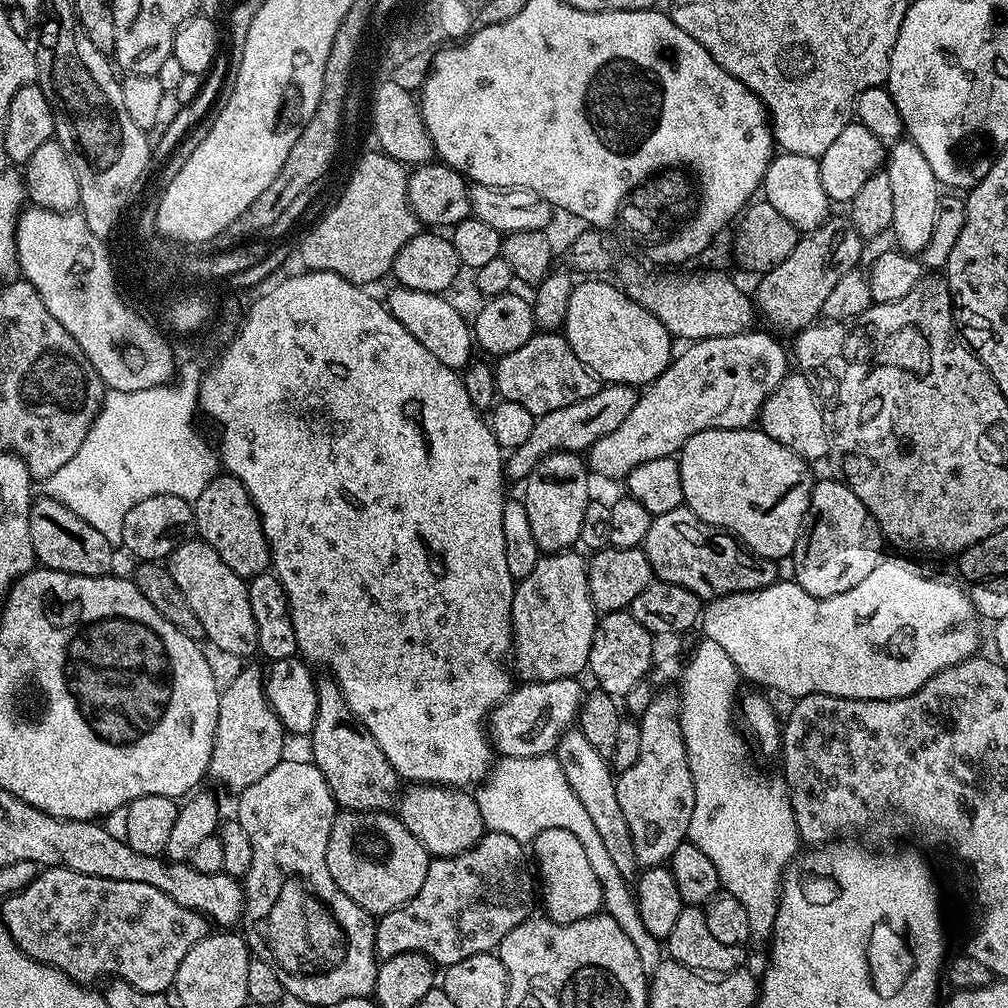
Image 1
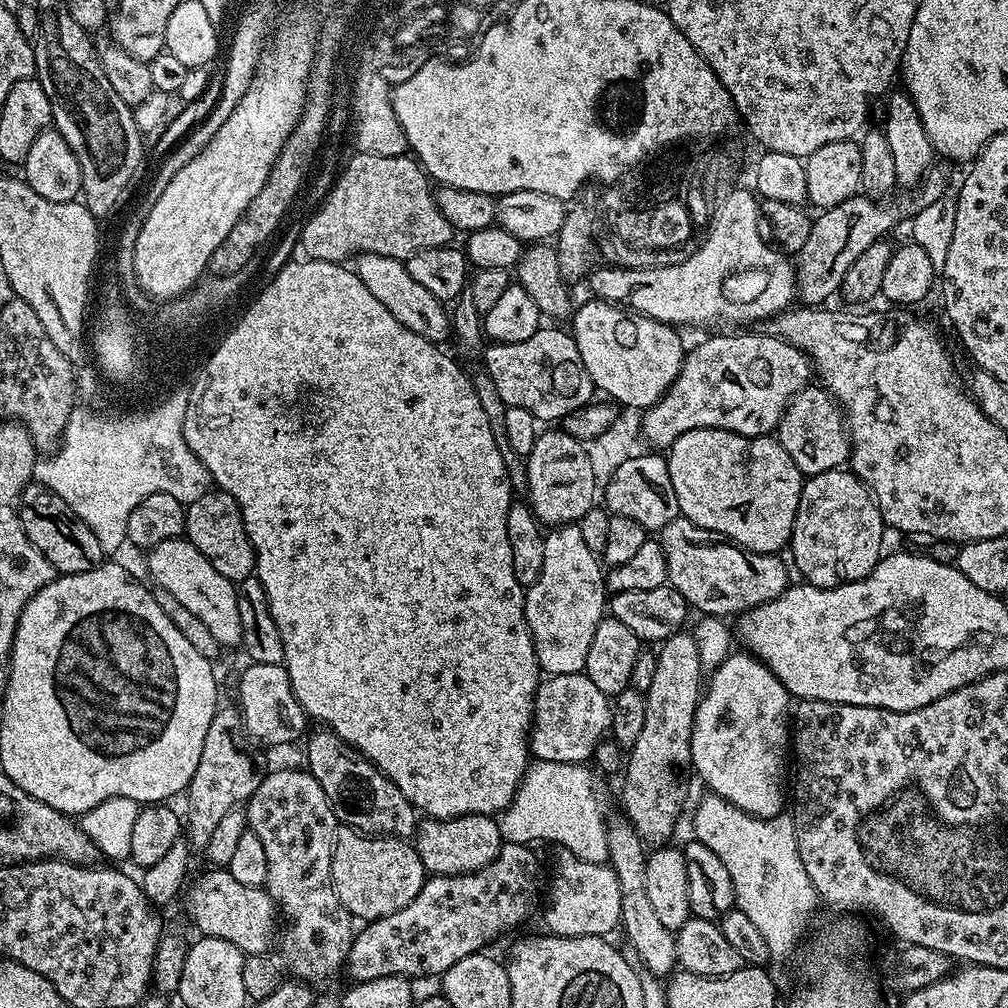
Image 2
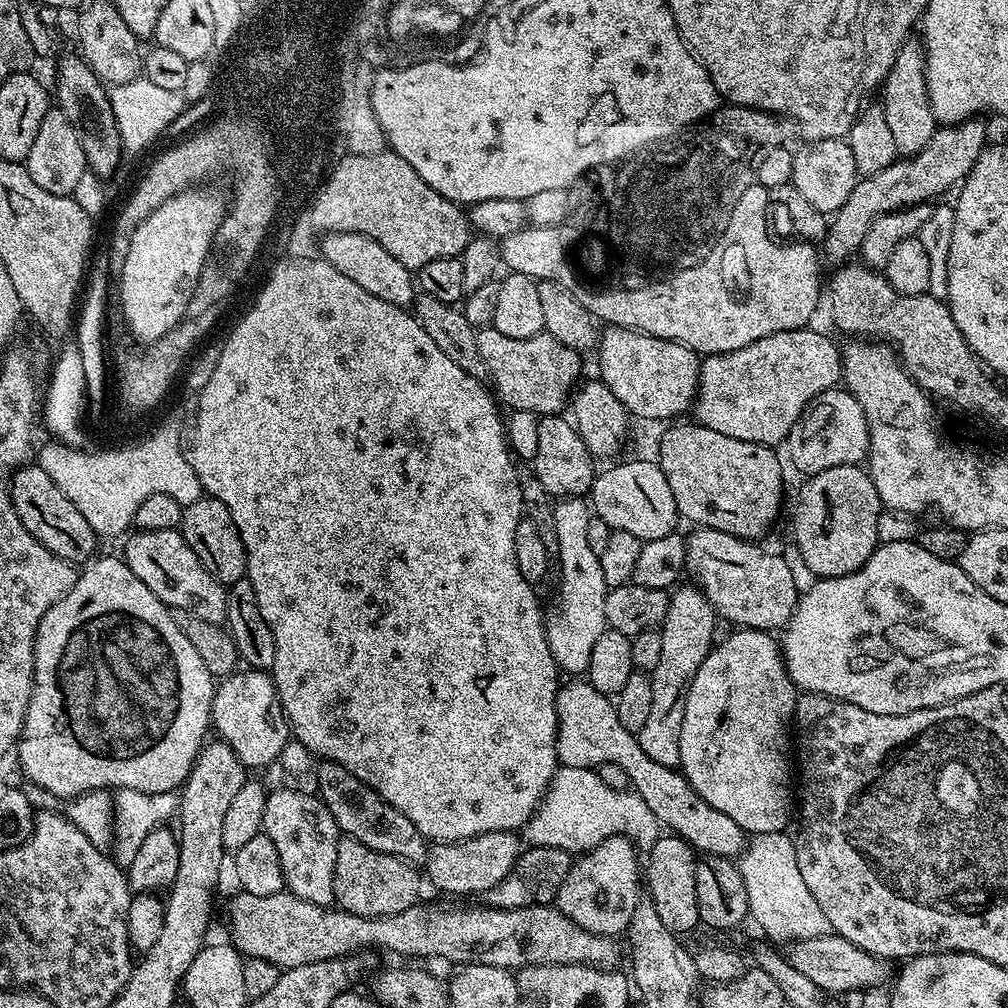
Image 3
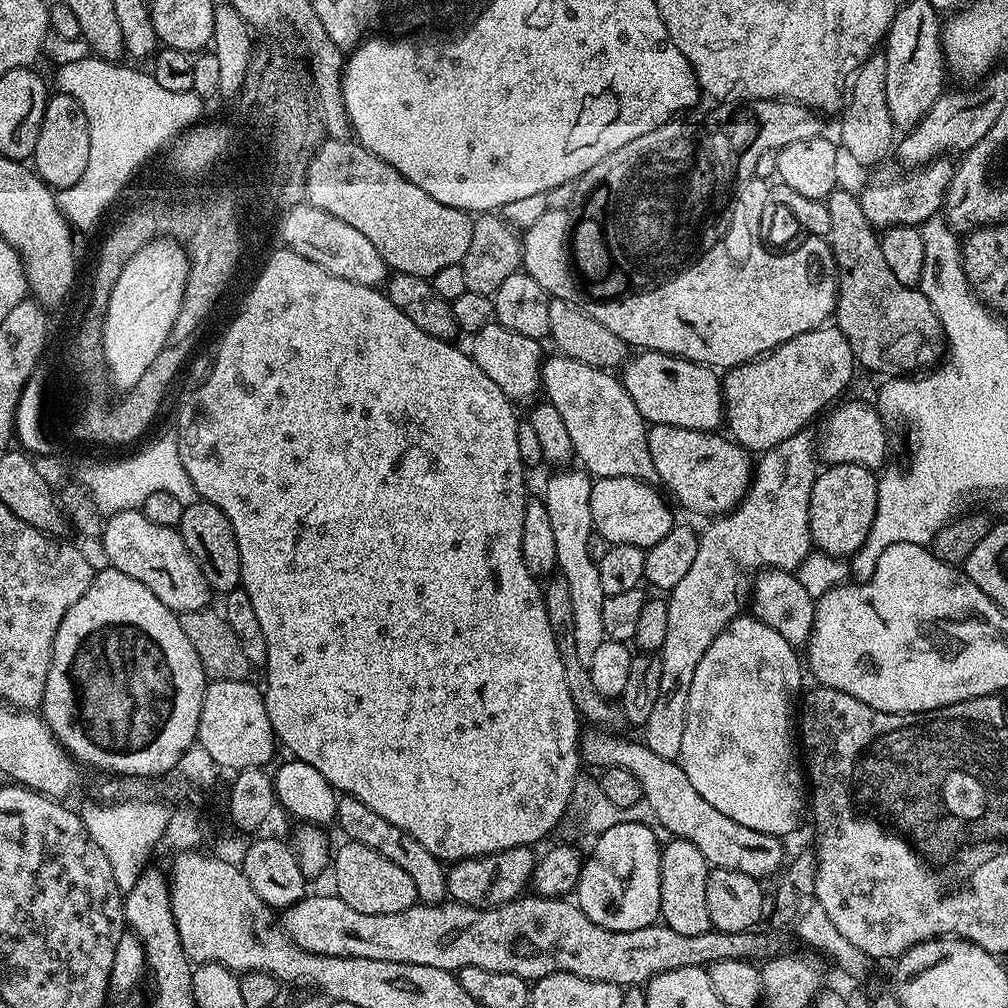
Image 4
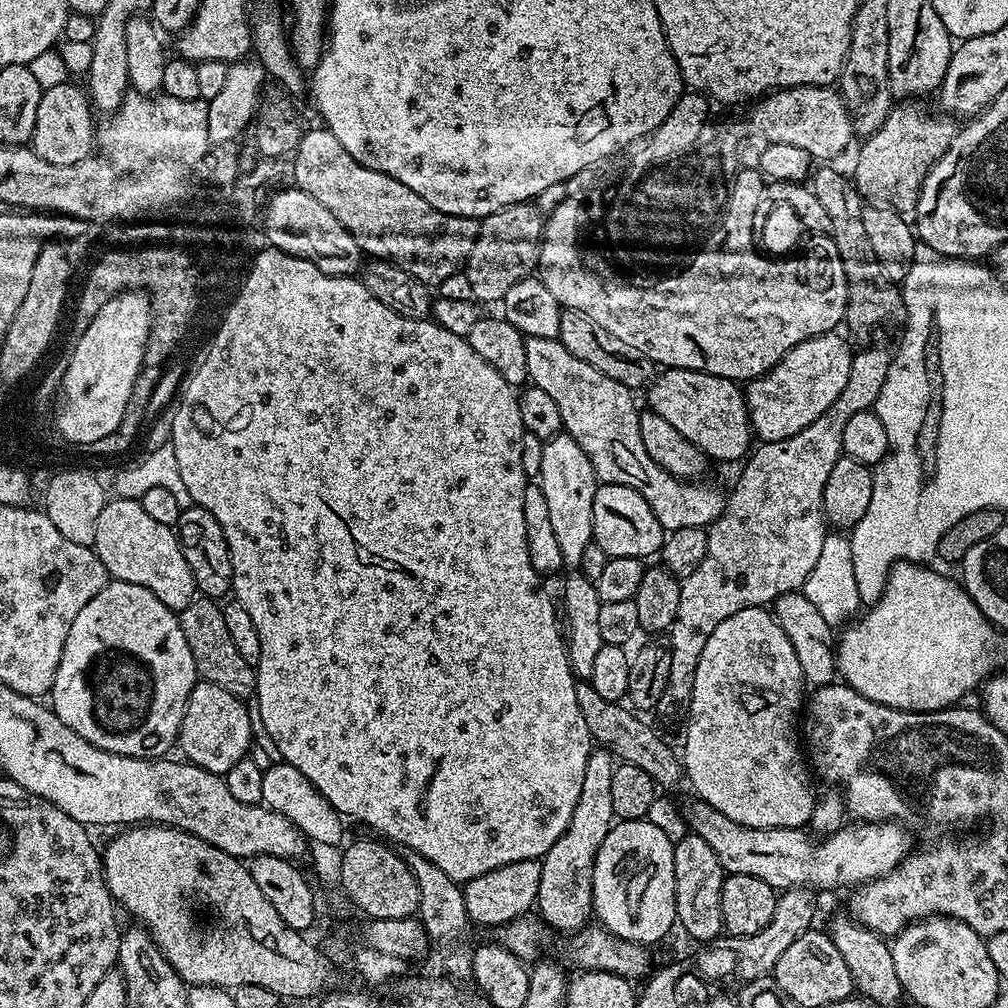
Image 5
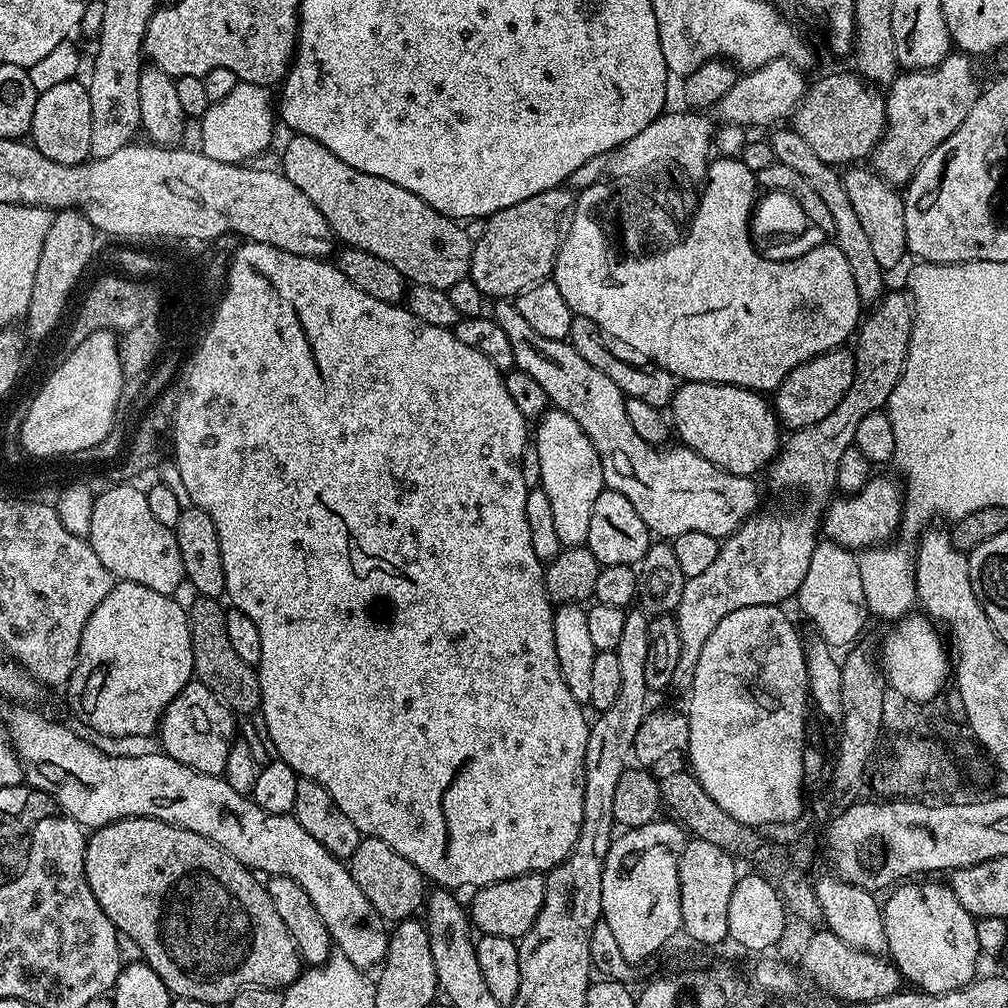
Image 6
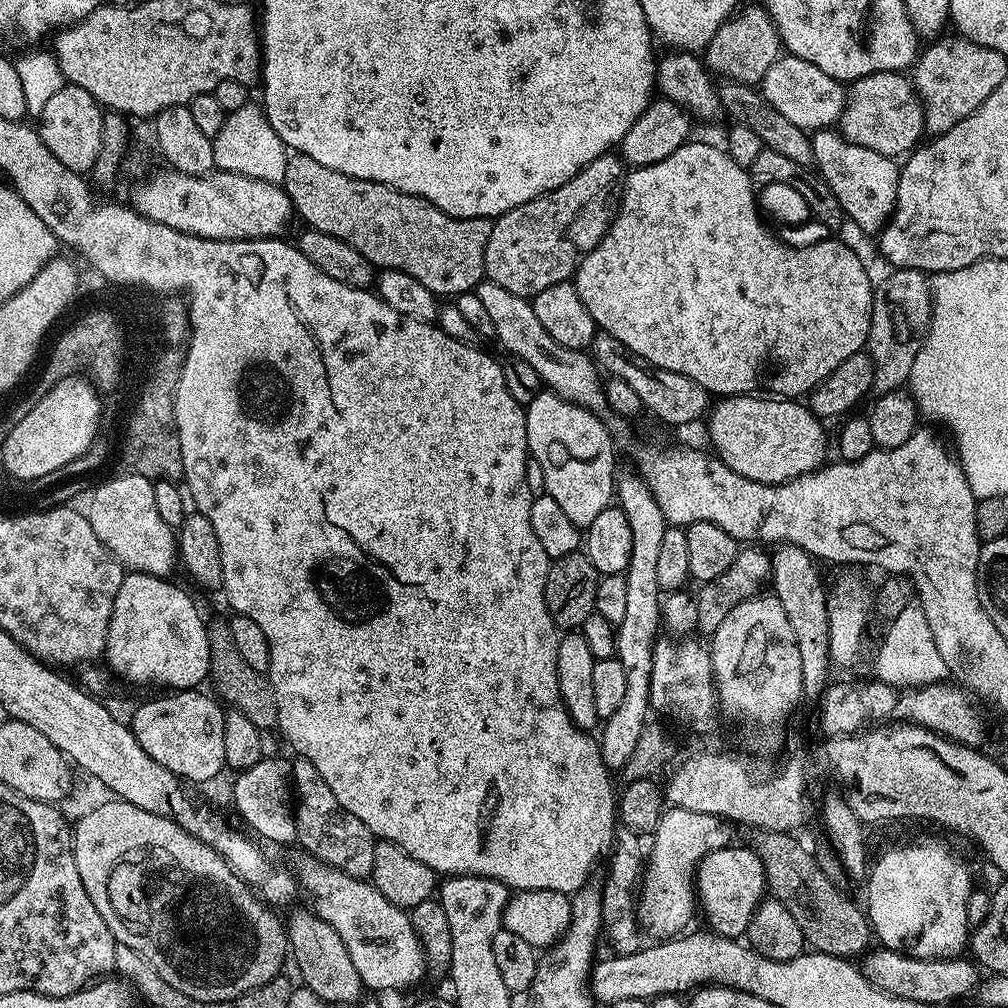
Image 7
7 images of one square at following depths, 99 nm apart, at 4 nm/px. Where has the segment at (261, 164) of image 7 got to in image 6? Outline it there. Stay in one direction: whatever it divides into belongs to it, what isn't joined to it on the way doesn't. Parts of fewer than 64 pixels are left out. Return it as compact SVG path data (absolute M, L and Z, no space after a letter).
M239 81L221 103L211 104L200 118L200 150L204 156L227 164L242 164L260 155L274 136L274 96L269 87Z

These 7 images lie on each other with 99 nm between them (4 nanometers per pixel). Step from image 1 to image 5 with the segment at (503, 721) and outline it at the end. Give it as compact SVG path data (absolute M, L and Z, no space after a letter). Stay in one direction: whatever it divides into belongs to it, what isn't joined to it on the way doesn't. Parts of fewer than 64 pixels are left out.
M693 799L693 804L683 805L682 815L697 836L701 836L718 854L718 862L728 874L750 874L750 878L762 878L770 887L777 890L790 888L845 888L851 890L859 885L868 884L871 880L890 874L913 851L914 843L908 835L905 825L895 822L852 822L840 828L833 836L813 838L804 828L755 828L742 826L734 818L726 818L718 810L711 808L705 800Z

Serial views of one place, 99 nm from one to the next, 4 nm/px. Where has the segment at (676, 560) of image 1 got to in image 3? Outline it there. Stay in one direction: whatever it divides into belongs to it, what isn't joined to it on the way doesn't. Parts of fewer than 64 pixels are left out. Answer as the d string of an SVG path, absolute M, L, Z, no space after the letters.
M697 527L692 533L687 533L684 545L686 546L686 562L684 567L687 575L693 576L695 587L704 593L705 598L712 604L717 617L721 621L729 620L744 630L780 630L792 617L796 609L798 593L794 586L789 567L780 554L775 551L767 552L759 548L759 543L750 540L741 540L738 536L731 536L713 528Z

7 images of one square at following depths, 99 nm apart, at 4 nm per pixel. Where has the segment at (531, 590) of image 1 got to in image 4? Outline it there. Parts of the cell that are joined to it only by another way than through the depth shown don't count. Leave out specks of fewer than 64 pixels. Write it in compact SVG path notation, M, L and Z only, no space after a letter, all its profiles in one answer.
M556 470L544 488L542 499L550 514L554 529L554 546L558 550L556 566L569 582L573 594L574 633L578 646L578 655L584 664L594 658L594 650L602 646L605 634L602 630L602 602L605 595L602 585L598 583L596 564L586 551L586 542L593 532L592 515L590 514L590 490L593 477L583 470Z

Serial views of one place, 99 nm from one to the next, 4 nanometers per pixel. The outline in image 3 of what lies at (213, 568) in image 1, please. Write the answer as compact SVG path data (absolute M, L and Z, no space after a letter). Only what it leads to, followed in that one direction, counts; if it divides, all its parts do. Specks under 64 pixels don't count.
M175 528L149 532L136 530L124 542L124 563L130 566L130 570L134 570L134 574L138 574L138 578L142 578L142 582L146 582L146 586L150 586L150 590L169 609L186 610L191 616L202 618L202 622L225 623L228 597L225 585L218 583L210 570L198 562L198 554L190 550L180 531Z

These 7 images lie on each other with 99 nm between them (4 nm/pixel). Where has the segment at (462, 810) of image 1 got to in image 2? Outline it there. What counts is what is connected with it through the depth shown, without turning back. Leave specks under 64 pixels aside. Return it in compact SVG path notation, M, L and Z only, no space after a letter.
M459 816L453 820L424 818L417 823L414 837L424 871L433 876L457 876L482 870L482 866L496 860L501 843L499 823L491 816Z

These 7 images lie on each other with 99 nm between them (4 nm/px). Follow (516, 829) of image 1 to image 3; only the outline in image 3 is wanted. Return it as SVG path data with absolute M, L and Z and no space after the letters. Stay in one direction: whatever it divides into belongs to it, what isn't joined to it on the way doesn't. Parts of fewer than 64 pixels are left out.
M563 766L557 767L536 813L522 829L523 839L531 847L557 848L573 854L589 853L611 836L627 837L637 849L647 850L661 835L661 824L635 790L610 790L596 770Z

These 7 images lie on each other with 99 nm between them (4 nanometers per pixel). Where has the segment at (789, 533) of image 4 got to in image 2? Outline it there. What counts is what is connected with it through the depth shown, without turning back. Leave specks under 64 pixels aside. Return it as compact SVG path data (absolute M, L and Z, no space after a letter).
M681 630L675 632L671 638L663 641L656 652L658 670L654 673L654 679L650 681L650 690L647 692L646 722L638 737L638 742L627 753L626 767L622 772L624 778L624 809L623 815L629 823L633 824L641 840L648 846L660 846L672 836L676 828L676 819L680 816L680 807L684 804L684 780L680 772L689 771L692 768L692 755L690 754L690 738L696 706L702 695L702 680L700 684L700 659L698 658L698 646L691 631Z

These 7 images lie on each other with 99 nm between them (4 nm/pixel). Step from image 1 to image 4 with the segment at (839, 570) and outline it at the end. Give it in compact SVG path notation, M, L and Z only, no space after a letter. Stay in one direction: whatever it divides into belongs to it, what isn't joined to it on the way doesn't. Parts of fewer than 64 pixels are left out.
M834 464L825 467L819 473L810 490L810 534L812 543L821 553L827 556L850 558L863 544L870 534L870 526L874 524L874 510L878 506L878 476L873 469L854 466L853 464Z

